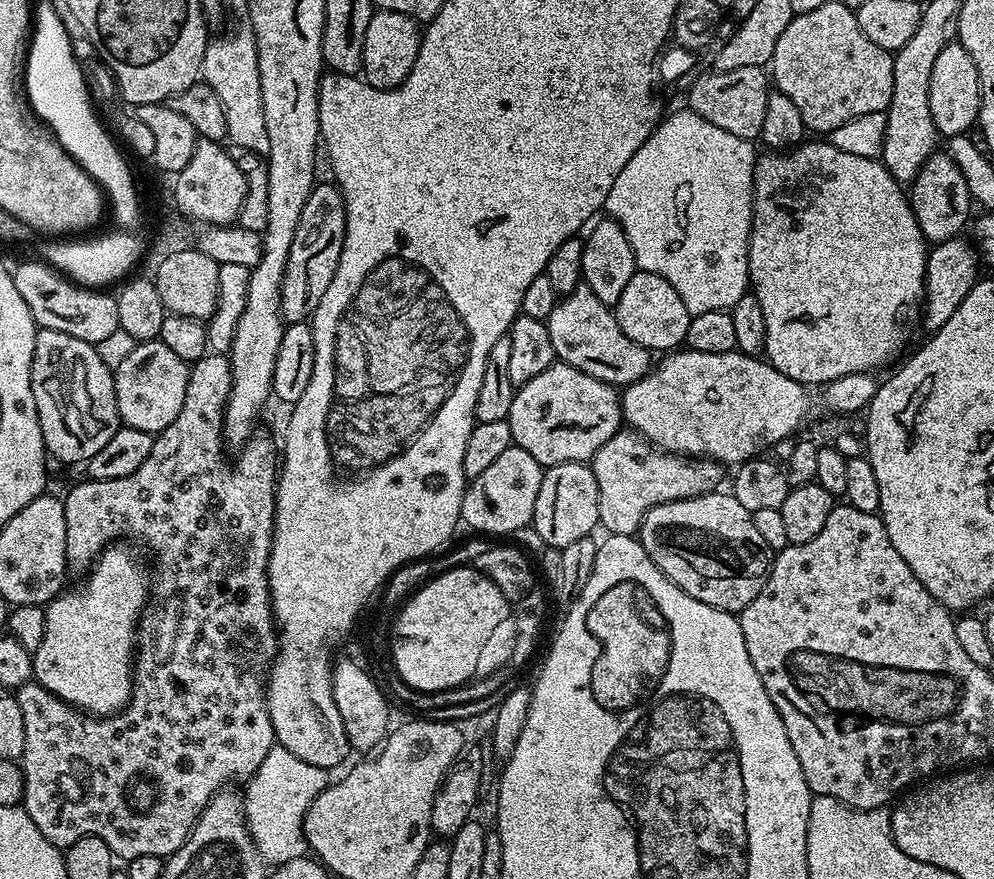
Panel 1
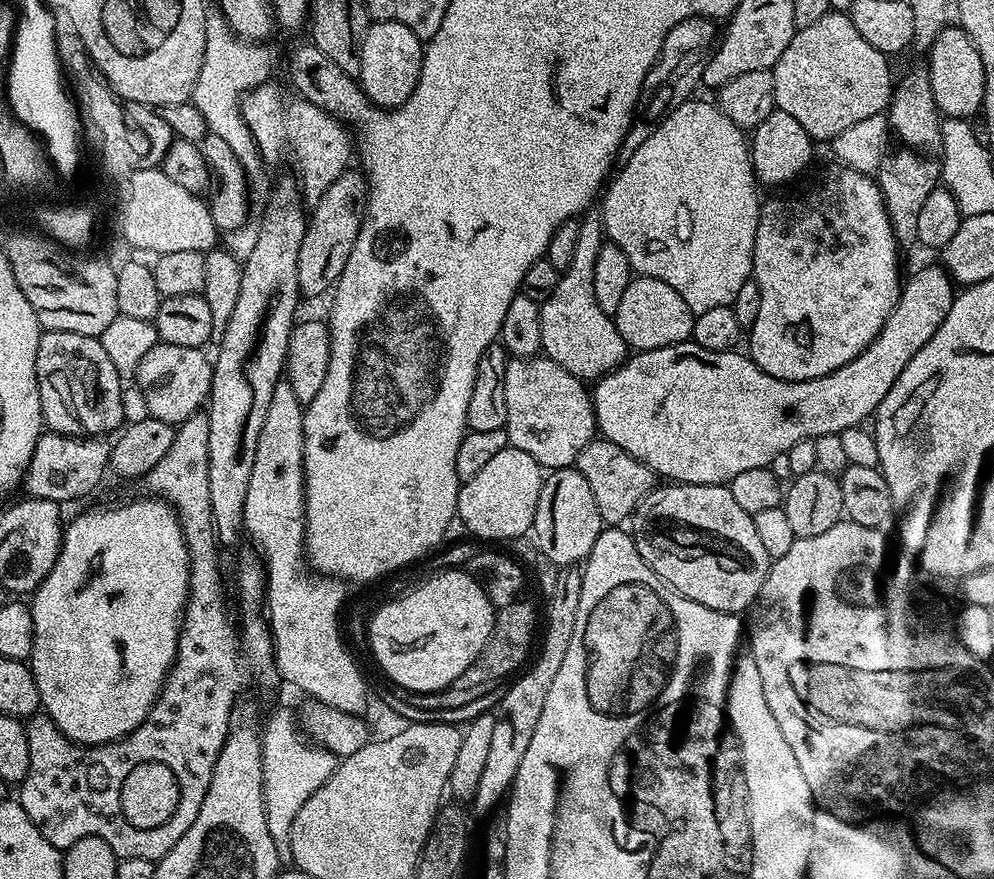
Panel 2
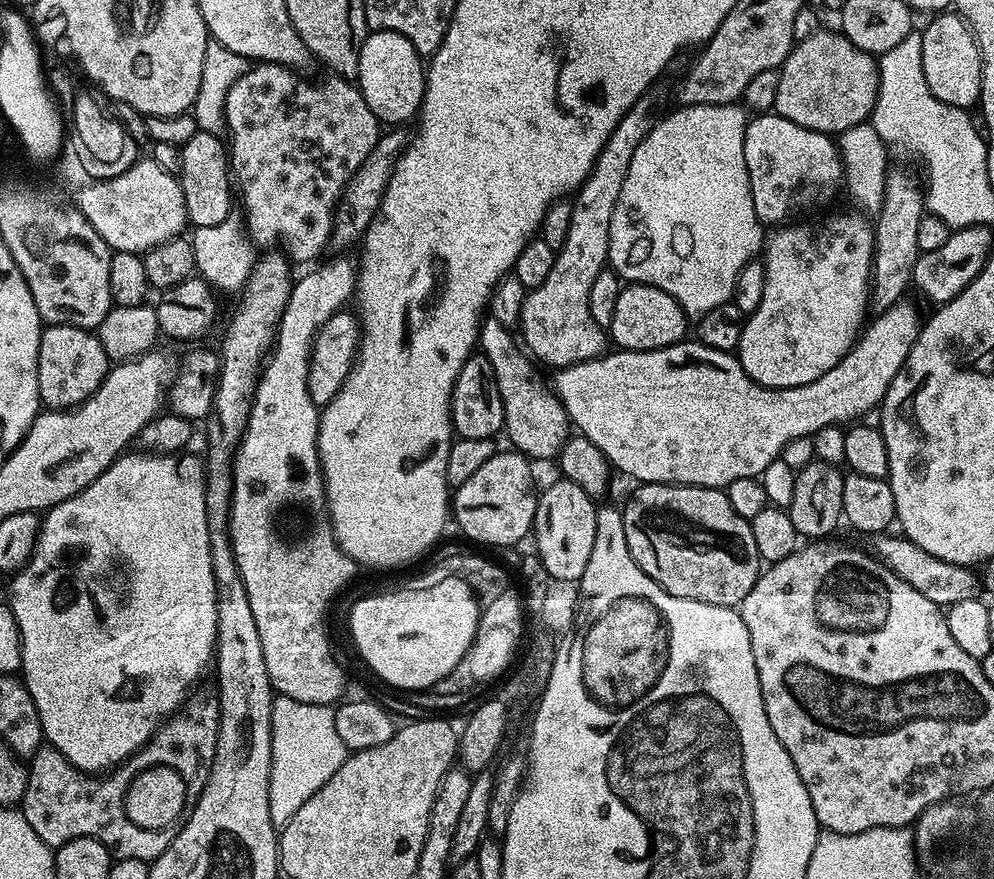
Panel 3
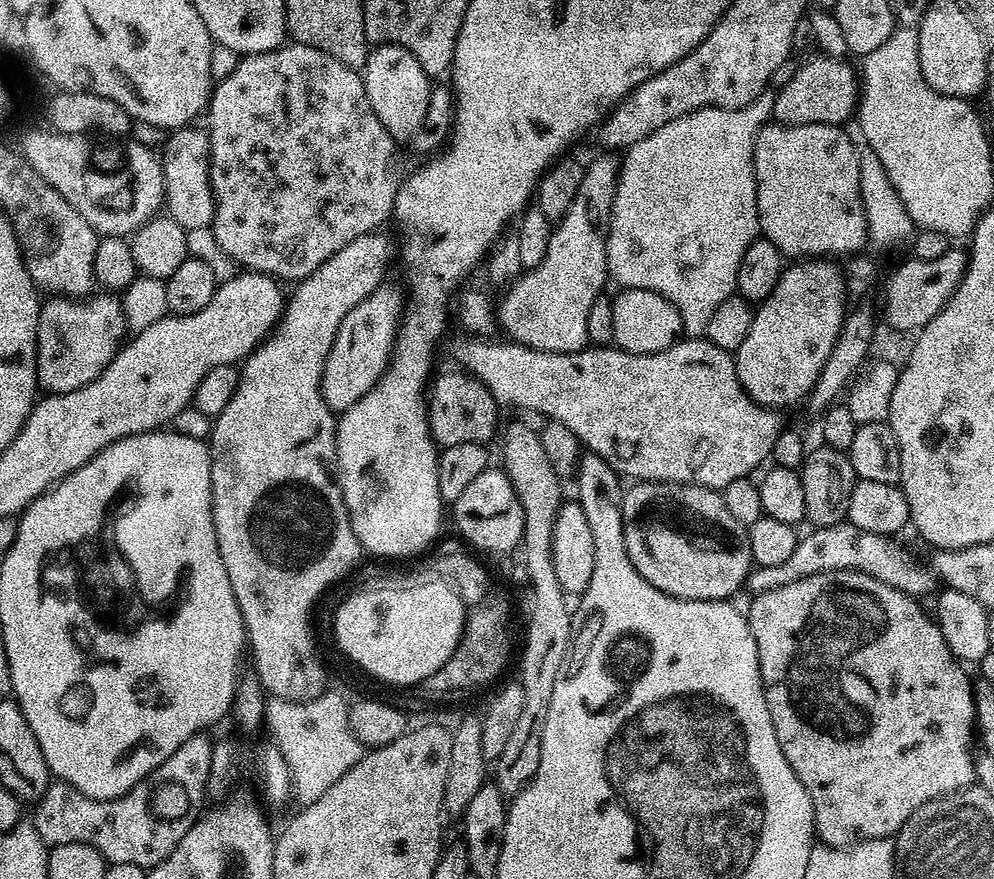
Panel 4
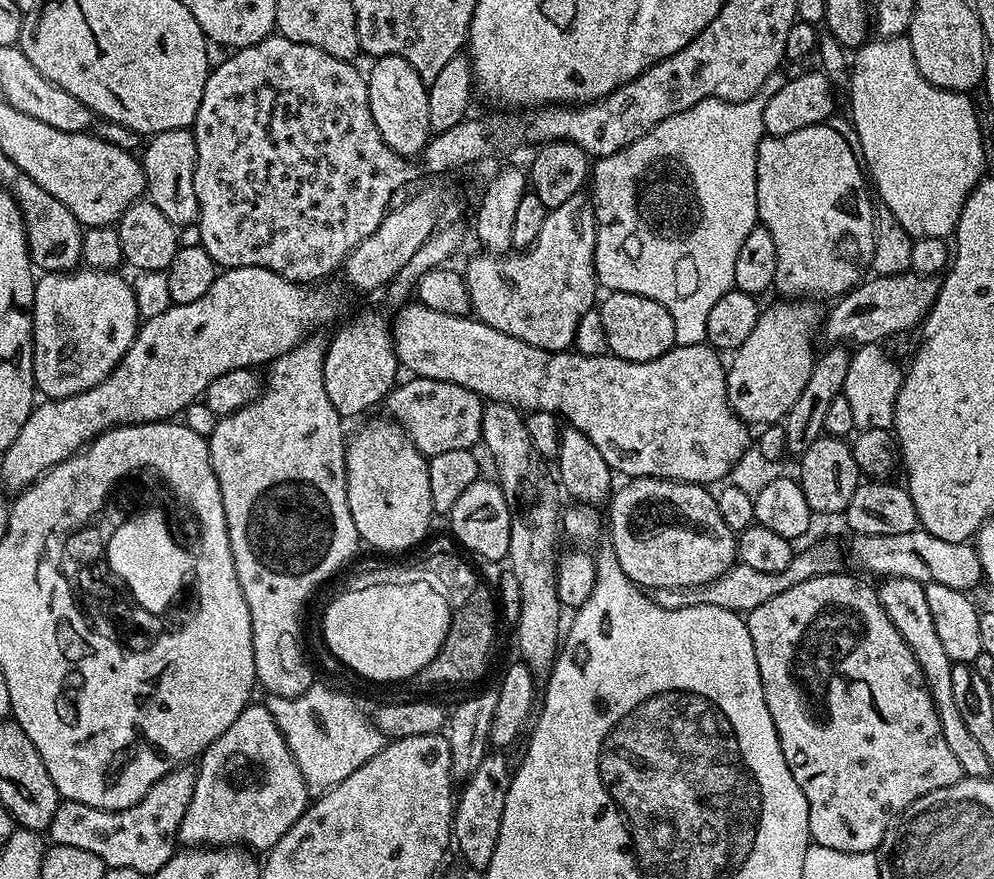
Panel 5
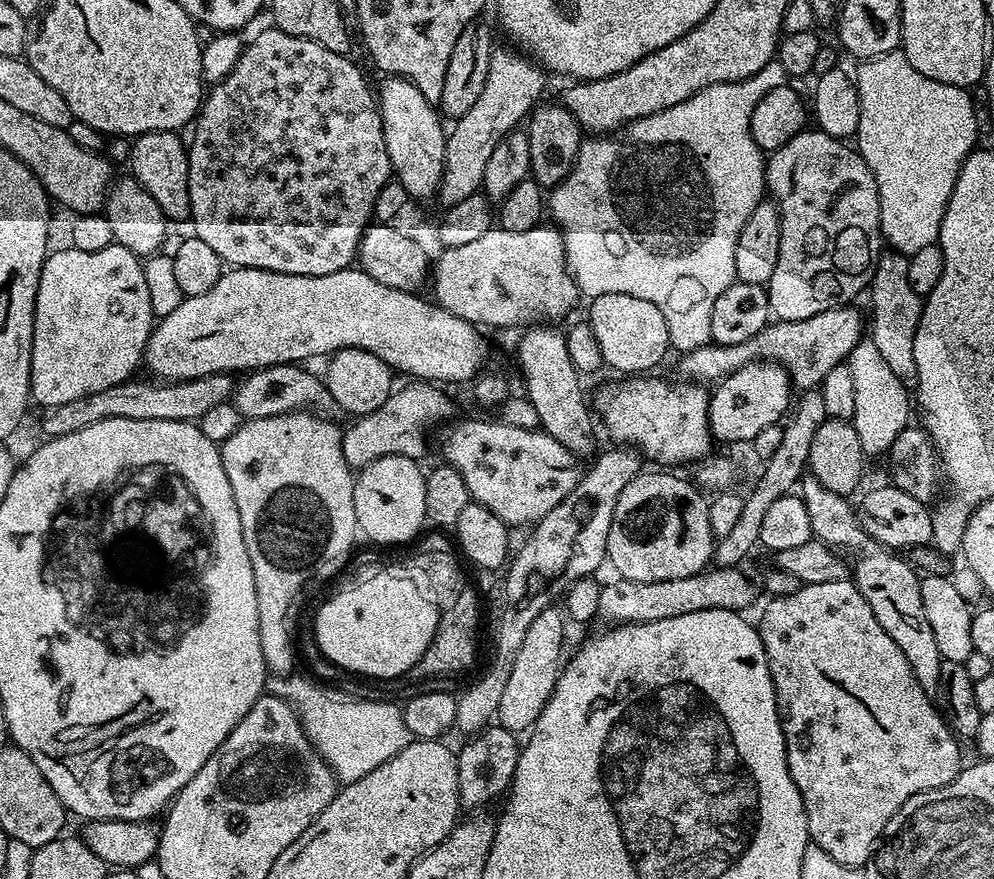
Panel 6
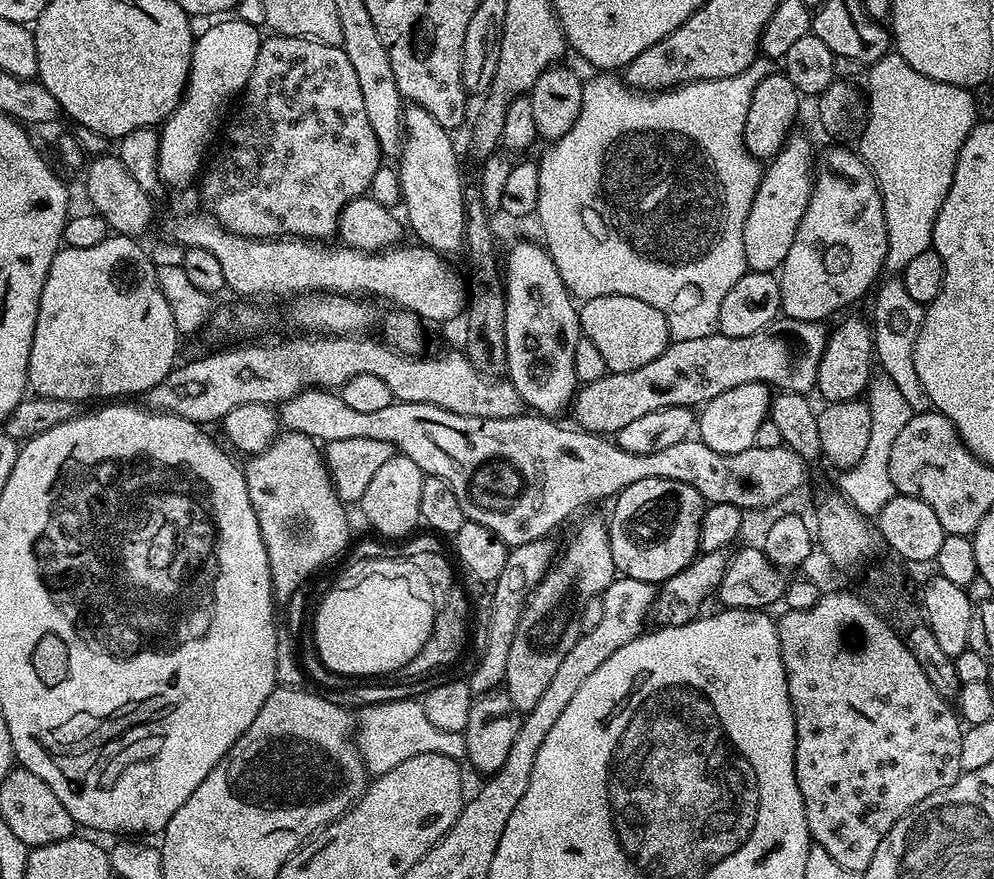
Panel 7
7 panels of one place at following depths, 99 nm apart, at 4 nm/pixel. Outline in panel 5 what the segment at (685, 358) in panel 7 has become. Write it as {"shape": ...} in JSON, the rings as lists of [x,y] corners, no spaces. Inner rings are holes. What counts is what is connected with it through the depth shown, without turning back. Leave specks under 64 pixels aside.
{"shape":[[[911,270],[898,276],[873,275],[871,279],[857,284],[851,292],[839,297],[829,312],[827,309],[822,320],[822,336],[829,340],[829,345],[880,344],[895,332],[908,332],[915,324],[923,325],[940,293],[941,281],[935,275],[921,276]]]}

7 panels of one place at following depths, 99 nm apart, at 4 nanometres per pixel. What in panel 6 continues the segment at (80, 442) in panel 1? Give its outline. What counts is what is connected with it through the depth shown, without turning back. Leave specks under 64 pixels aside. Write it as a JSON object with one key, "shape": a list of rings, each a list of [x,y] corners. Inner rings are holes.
{"shape":[[[112,243],[106,250],[78,250],[65,246],[61,252],[49,251],[40,271],[38,294],[36,295],[36,313],[34,314],[34,338],[32,339],[32,357],[30,358],[30,396],[44,407],[51,410],[62,406],[62,402],[74,402],[74,398],[86,398],[86,394],[98,394],[98,390],[110,390],[110,386],[118,386],[125,380],[137,375],[136,367],[141,367],[148,340],[152,337],[154,317],[150,304],[150,289],[146,286],[146,274],[141,257],[136,256],[126,246]]]}

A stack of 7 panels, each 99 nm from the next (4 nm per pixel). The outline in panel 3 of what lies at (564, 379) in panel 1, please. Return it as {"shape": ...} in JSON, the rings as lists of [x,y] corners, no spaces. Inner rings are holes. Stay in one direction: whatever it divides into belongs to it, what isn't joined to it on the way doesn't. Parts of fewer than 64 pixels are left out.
{"shape":[[[491,318],[485,319],[480,325],[479,351],[494,366],[494,378],[498,382],[498,394],[502,394],[502,406],[504,407],[503,431],[508,432],[508,440],[513,449],[523,452],[525,456],[536,460],[555,461],[559,457],[562,446],[570,435],[570,421],[562,402],[556,397],[555,391],[546,381],[540,377],[541,369],[534,363],[533,357],[527,351],[522,350],[519,343],[512,341],[513,333],[502,326],[502,322]]]}

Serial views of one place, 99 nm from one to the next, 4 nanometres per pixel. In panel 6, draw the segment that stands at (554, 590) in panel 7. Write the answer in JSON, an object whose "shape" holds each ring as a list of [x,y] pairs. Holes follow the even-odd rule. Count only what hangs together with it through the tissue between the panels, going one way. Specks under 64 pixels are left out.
{"shape":[[[556,606],[542,610],[542,614],[534,618],[530,634],[526,634],[522,641],[518,658],[514,658],[514,666],[510,670],[510,679],[506,681],[506,690],[502,694],[502,702],[496,715],[499,727],[524,734],[538,722],[562,671],[562,661],[565,659],[564,624],[566,625],[565,613]]]}

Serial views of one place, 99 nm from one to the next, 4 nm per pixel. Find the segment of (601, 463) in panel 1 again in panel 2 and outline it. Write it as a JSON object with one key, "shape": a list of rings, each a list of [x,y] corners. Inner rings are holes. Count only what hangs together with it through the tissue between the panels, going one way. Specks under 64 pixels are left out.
{"shape":[[[594,438],[589,444],[582,446],[574,467],[582,474],[582,478],[586,478],[590,491],[594,493],[594,502],[598,502],[598,514],[608,526],[623,525],[635,512],[641,498],[654,487],[654,473],[645,464],[638,462],[638,458],[626,454],[626,450],[622,450],[622,446],[614,446],[614,442],[603,438]]]}

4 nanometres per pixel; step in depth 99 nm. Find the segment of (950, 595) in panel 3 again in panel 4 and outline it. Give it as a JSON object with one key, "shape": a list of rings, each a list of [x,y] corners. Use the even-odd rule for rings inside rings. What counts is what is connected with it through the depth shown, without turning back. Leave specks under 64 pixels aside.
{"shape":[[[847,522],[825,528],[813,527],[811,531],[809,536],[801,535],[797,539],[794,554],[790,554],[786,562],[765,568],[753,567],[746,581],[747,591],[759,594],[766,590],[774,590],[778,586],[786,586],[790,582],[798,582],[802,578],[810,578],[810,574],[822,574],[834,570],[854,570],[870,574],[870,578],[878,578],[878,582],[886,582],[886,586],[894,586],[894,590],[902,590],[913,598],[921,598],[920,596],[926,595],[927,592],[937,591],[938,581],[933,576],[931,567],[924,565],[923,568],[899,544],[899,539],[867,532]]]}

